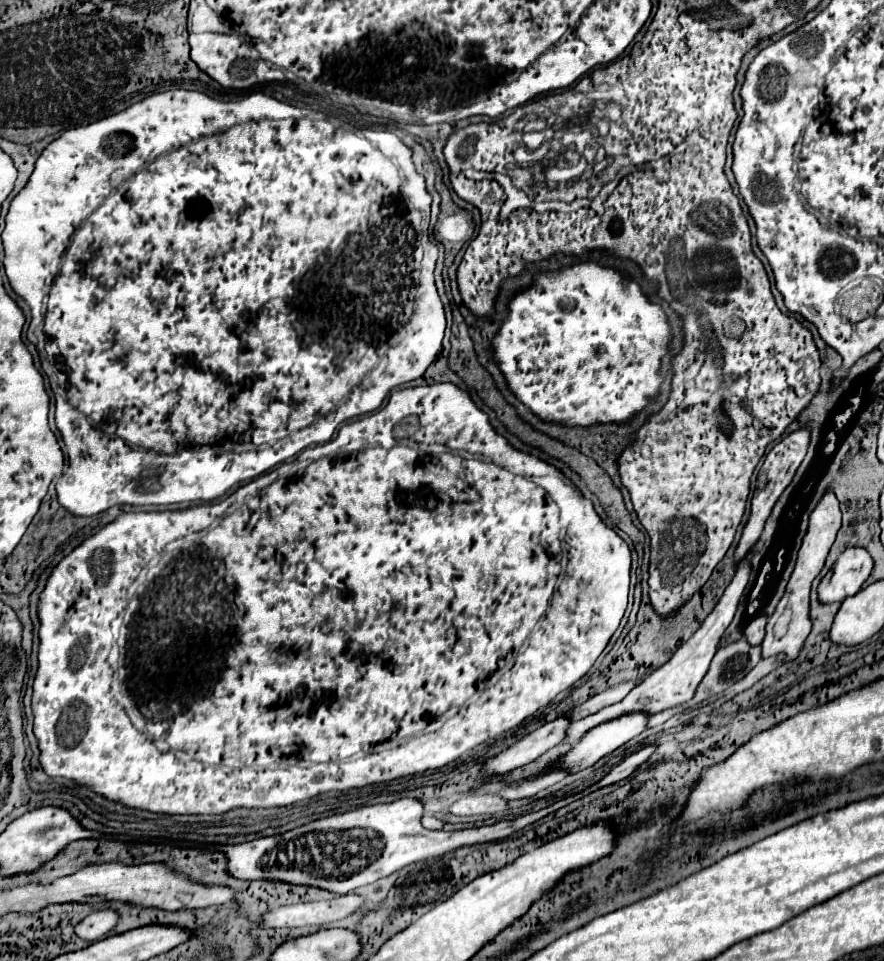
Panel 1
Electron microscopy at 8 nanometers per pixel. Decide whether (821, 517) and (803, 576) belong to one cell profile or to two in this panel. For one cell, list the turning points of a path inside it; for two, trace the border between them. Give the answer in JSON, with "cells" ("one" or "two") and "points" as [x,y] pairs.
{"cells":"one","points":[[813,547]]}

